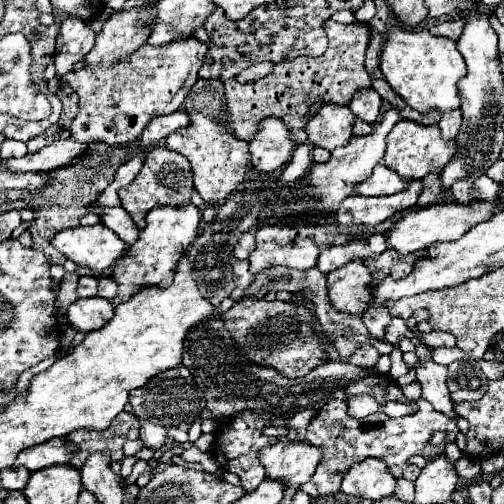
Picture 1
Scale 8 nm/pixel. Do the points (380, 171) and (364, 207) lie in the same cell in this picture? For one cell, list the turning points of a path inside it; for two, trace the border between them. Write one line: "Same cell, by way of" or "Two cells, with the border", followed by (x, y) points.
Two cells, with the border (358, 195), (367, 197), (391, 196), (397, 194), (398, 192), (403, 192), (404, 190), (407, 190), (409, 183), (411, 181)

